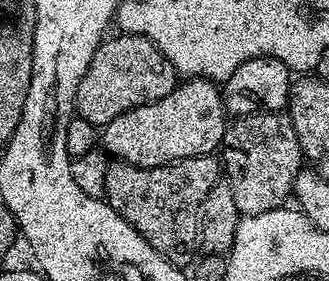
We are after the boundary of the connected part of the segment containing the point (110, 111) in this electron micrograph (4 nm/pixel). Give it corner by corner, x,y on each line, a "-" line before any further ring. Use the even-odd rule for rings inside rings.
133,33
115,36
101,40
76,92
75,116
97,127
108,125
110,119
118,119
118,115
134,107
142,107
162,99
162,95
170,95
170,91
174,91
178,84
175,67
170,59
166,59
166,55
162,55
162,51
158,51
158,47
154,47
154,43
150,43
150,39

